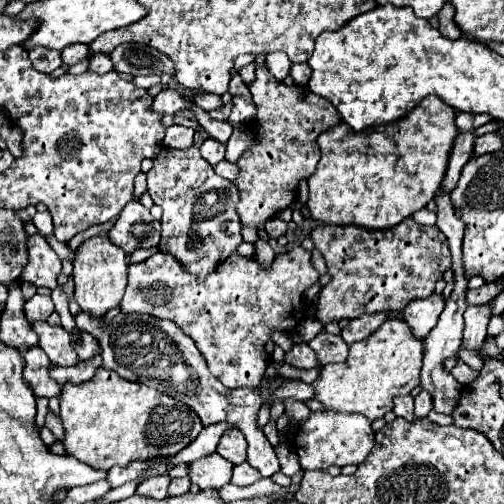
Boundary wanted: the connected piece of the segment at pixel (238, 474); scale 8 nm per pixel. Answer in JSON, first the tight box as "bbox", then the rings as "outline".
{"bbox":[231,462,259,486],"outline":[[[243,462],[243,464],[235,466],[231,484],[235,484],[235,486],[249,486],[249,484],[253,484],[257,480],[259,480],[259,472],[255,472],[255,468],[251,468],[247,462]]]}

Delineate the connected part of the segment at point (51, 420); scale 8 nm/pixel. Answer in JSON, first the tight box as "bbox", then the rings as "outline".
{"bbox":[45,414,65,440],"outline":[[[47,414],[47,422],[45,422],[45,426],[55,434],[55,438],[57,440],[63,440],[65,438],[65,434],[63,434],[63,424],[61,424],[61,420],[55,416],[55,414]]]}

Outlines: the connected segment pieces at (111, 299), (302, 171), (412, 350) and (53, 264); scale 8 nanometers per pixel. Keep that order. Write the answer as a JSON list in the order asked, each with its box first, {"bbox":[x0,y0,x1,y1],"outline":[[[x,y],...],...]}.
[{"bbox":[73,236,127,316],"outline":[[[91,236],[75,252],[73,260],[73,282],[75,282],[75,300],[81,310],[89,316],[103,316],[123,298],[127,284],[127,254],[111,244],[109,236]]]},{"bbox":[235,64,341,228],"outline":[[[267,64],[255,66],[255,80],[247,84],[253,104],[257,108],[251,120],[251,134],[257,142],[249,146],[237,160],[239,176],[235,186],[239,188],[237,212],[241,224],[261,228],[279,210],[297,202],[297,186],[303,178],[315,174],[321,158],[317,136],[341,122],[339,112],[325,98],[313,94],[307,86],[287,86],[269,74]]]},{"bbox":[313,318,423,420],"outline":[[[387,318],[371,336],[367,336],[361,342],[351,344],[349,348],[349,358],[343,364],[327,364],[321,368],[321,378],[313,382],[313,388],[317,390],[315,400],[323,402],[327,410],[333,412],[359,412],[367,416],[369,420],[383,418],[389,410],[393,410],[393,398],[401,394],[409,394],[413,388],[421,384],[419,374],[423,366],[423,340],[417,338],[409,324],[405,320],[397,318]]]},{"bbox":[21,234,61,288],"outline":[[[35,234],[29,238],[29,264],[23,270],[21,278],[25,282],[31,282],[35,286],[45,288],[57,288],[57,276],[61,272],[61,260],[51,250],[51,246],[45,242],[41,234]]]}]

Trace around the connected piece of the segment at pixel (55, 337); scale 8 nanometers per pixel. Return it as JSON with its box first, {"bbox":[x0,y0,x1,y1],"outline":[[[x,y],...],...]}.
{"bbox":[31,322,79,366],"outline":[[[33,322],[31,326],[35,326],[39,346],[55,366],[75,366],[79,362],[77,352],[71,346],[71,336],[61,326],[49,326],[47,322]]]}

